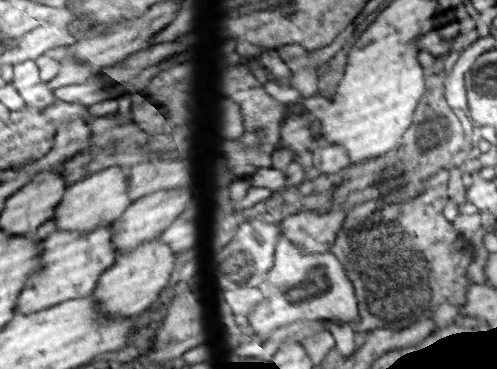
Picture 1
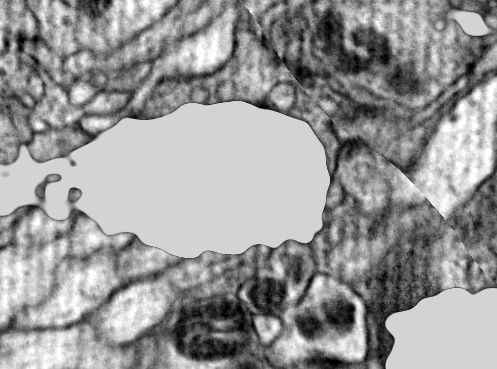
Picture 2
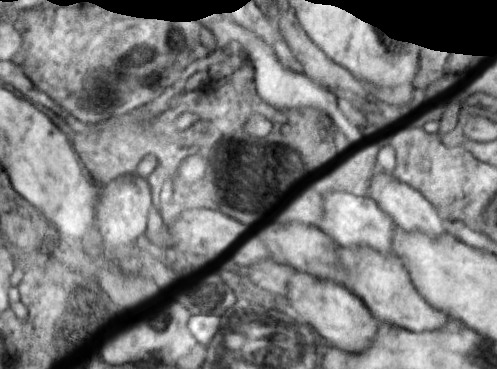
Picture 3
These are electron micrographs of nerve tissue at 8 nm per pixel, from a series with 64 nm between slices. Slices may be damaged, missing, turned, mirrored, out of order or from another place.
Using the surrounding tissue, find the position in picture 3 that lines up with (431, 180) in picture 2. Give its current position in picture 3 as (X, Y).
(78, 197)

